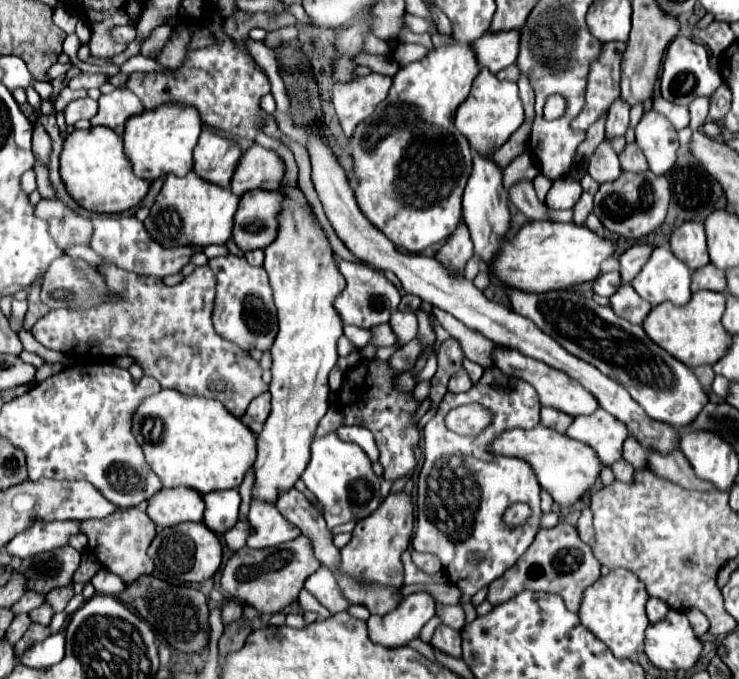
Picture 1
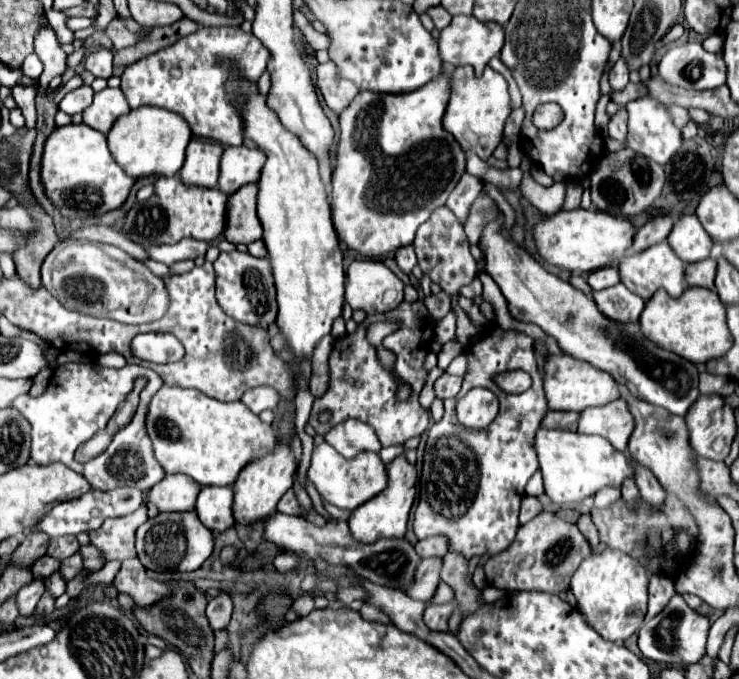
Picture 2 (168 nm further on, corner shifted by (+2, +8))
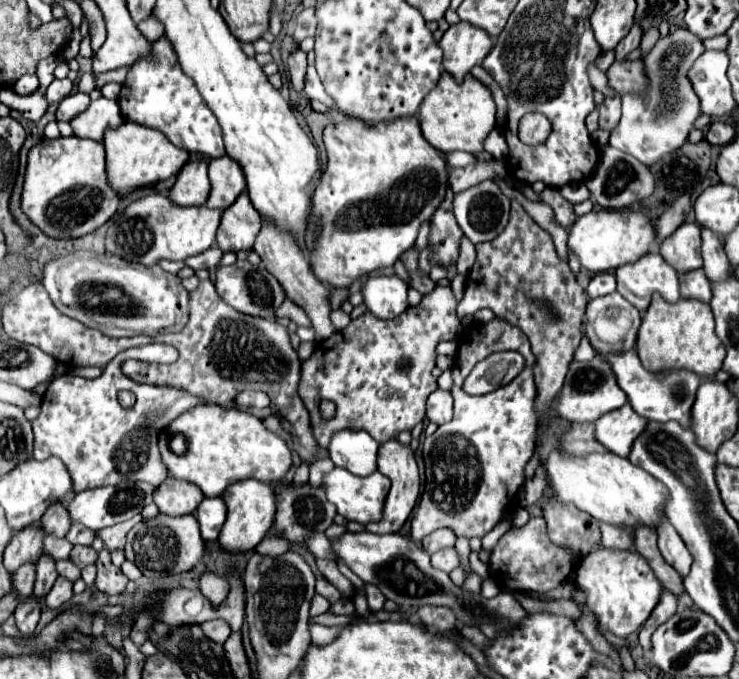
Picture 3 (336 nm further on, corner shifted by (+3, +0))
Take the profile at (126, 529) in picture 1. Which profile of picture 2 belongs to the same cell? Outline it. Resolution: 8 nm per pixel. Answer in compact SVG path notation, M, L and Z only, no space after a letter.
M141 505L135 513L107 519L103 525L95 531L89 531L91 545L95 545L105 561L125 561L131 557L137 557L135 553L135 529L147 521L147 505Z

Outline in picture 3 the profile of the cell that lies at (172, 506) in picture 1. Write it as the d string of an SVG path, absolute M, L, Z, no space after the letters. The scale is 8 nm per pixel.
M168 477L154 493L154 503L164 515L190 515L202 503L204 493L188 481Z

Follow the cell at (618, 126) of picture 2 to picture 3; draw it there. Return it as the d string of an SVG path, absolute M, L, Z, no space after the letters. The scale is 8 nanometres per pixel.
M618 95L604 97L602 105L598 107L598 113L600 113L600 129L612 131L620 121L620 97Z

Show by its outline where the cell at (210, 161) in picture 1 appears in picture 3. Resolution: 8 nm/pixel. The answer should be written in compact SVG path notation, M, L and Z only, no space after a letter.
M192 157L190 163L186 163L176 179L176 183L172 185L168 197L170 201L174 201L174 205L202 205L206 203L208 199L208 193L210 193L210 179L208 179L208 163L204 159L198 159L198 157Z

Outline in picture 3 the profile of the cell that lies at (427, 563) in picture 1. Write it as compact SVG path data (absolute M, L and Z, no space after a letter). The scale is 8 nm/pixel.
M436 529L434 533L430 533L422 539L422 547L428 555L432 555L444 547L452 547L454 543L456 543L456 535L452 529Z

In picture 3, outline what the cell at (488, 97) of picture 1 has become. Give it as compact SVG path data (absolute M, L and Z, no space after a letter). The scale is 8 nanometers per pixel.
M442 73L438 85L426 95L418 109L418 119L422 121L422 135L434 149L442 153L450 151L468 151L480 153L482 141L496 125L496 105L492 93L474 77L464 77L462 83L456 83L450 73Z

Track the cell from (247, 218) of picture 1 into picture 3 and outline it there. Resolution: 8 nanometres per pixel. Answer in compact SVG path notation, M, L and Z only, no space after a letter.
M242 193L224 213L216 243L222 251L248 251L260 231L260 217L248 193Z

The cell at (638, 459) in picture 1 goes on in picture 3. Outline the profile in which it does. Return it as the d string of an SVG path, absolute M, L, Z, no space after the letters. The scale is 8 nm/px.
M668 521L662 523L662 527L658 529L658 547L660 547L660 553L666 559L666 563L670 563L684 579L686 573L690 573L692 555L690 555L688 547L684 545L682 537L678 537L676 529Z

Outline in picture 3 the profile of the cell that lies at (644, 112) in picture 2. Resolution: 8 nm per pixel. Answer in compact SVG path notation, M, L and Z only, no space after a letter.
M672 27L668 35L656 41L652 51L642 57L650 85L646 93L622 95L622 117L610 133L612 147L630 153L644 165L654 165L686 143L688 133L694 129L694 121L700 115L700 101L690 85L688 71L702 51L702 39L686 27Z

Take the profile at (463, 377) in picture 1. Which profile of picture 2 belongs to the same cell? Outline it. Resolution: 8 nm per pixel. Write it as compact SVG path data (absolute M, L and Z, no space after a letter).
M443 373L437 381L435 381L435 395L439 399L447 399L447 397L455 397L461 389L461 383L463 379L461 377L455 377L455 375L449 375L449 373Z

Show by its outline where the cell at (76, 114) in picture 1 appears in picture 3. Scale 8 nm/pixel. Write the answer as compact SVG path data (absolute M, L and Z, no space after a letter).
M72 93L66 99L62 99L62 103L56 111L56 119L58 121L70 121L78 113L82 113L88 107L88 103L90 103L90 97L86 93Z

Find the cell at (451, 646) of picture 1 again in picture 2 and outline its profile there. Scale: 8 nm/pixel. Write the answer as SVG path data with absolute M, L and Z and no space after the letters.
M455 601L445 603L445 605L427 605L425 615L423 615L425 625L427 625L431 631L447 633L447 631L449 631L449 627L447 627L447 619L449 619L453 607L455 607Z

